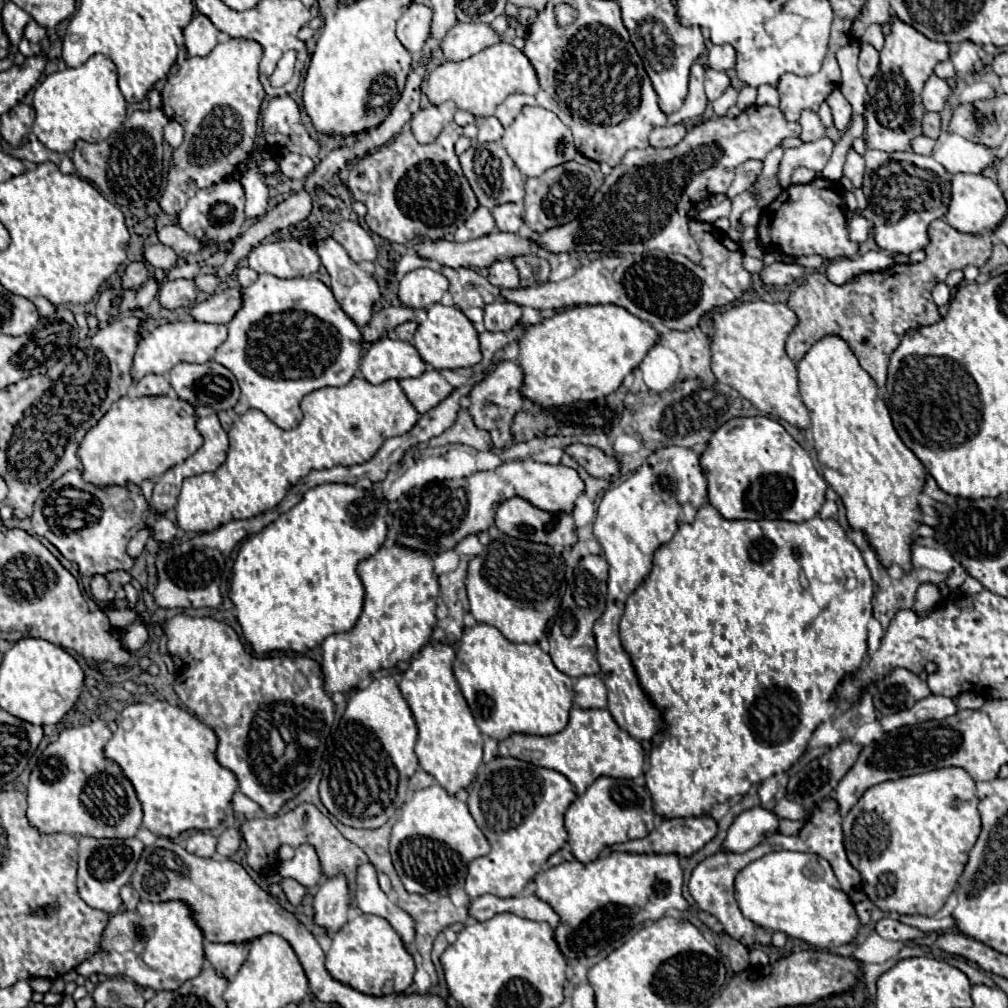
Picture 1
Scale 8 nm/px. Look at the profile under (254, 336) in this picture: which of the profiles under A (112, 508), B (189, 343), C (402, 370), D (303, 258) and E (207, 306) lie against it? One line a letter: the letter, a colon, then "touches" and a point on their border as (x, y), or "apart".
A: apart
B: touches (223, 342)
C: touches (361, 360)
D: touches (285, 278)
E: touches (239, 308)

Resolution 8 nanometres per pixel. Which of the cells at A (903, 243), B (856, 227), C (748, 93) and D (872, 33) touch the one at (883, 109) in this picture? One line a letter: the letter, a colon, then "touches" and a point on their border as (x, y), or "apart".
A: touches (888, 152)
B: apart
C: apart
D: touches (883, 44)

